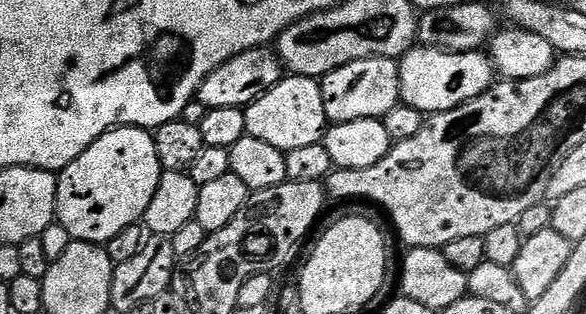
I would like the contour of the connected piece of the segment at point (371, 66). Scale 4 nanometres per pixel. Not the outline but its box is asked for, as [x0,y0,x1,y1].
[321,56,402,122]

